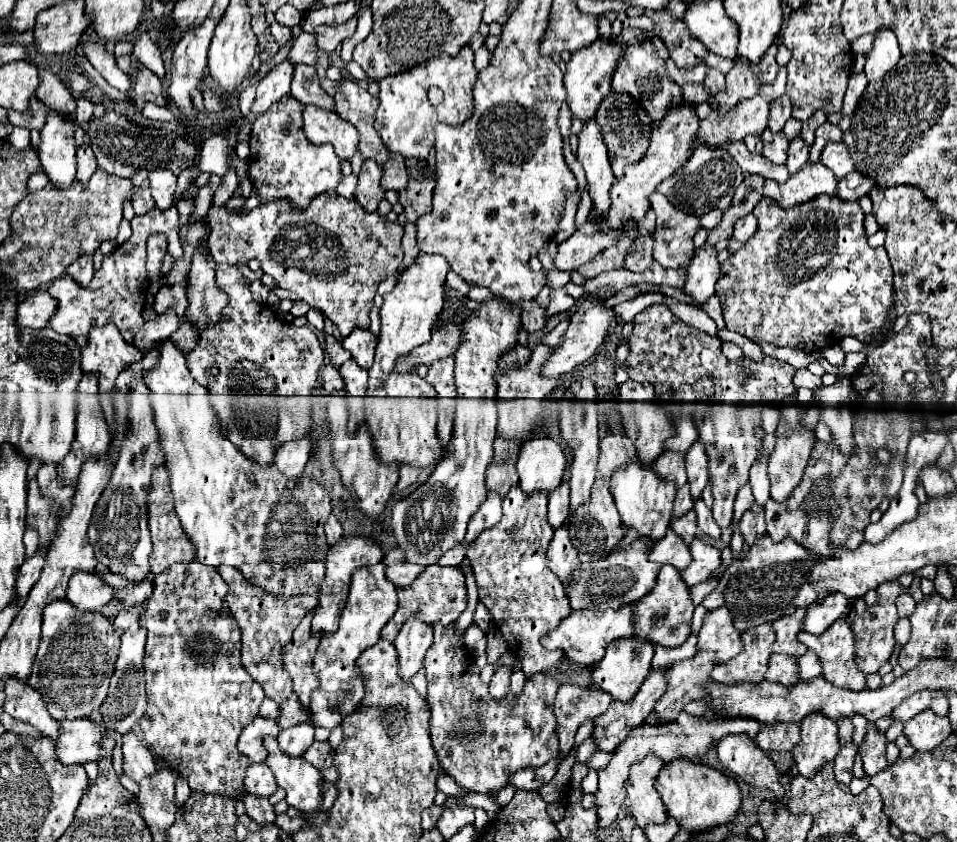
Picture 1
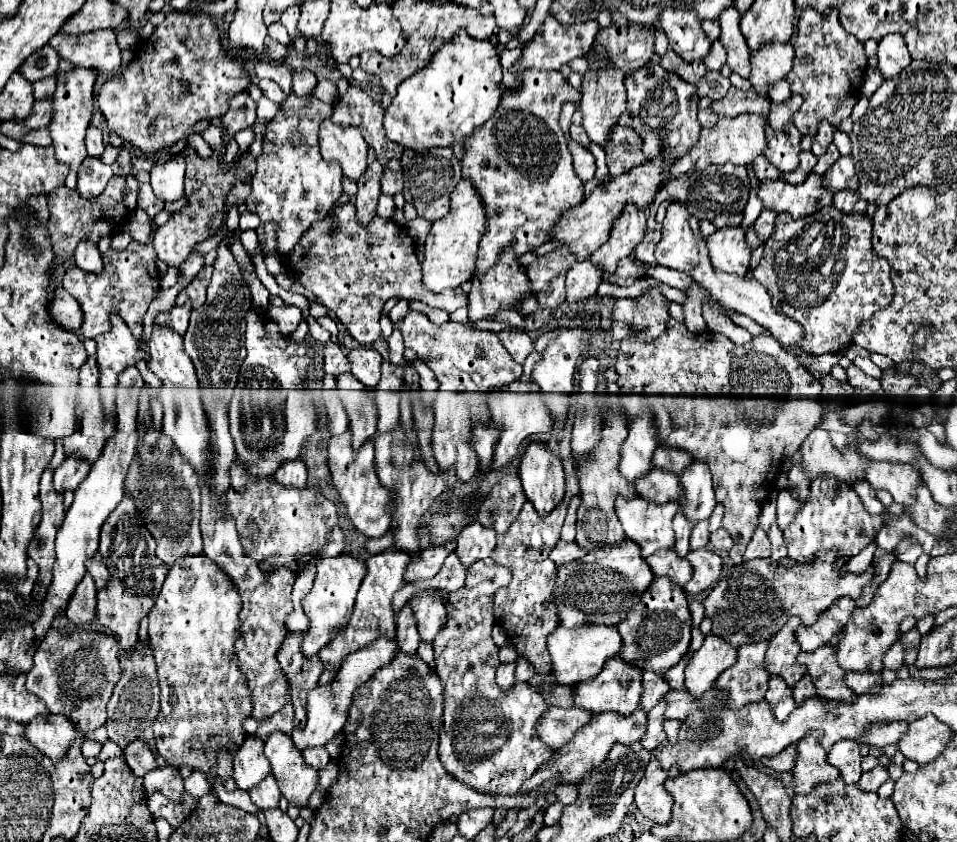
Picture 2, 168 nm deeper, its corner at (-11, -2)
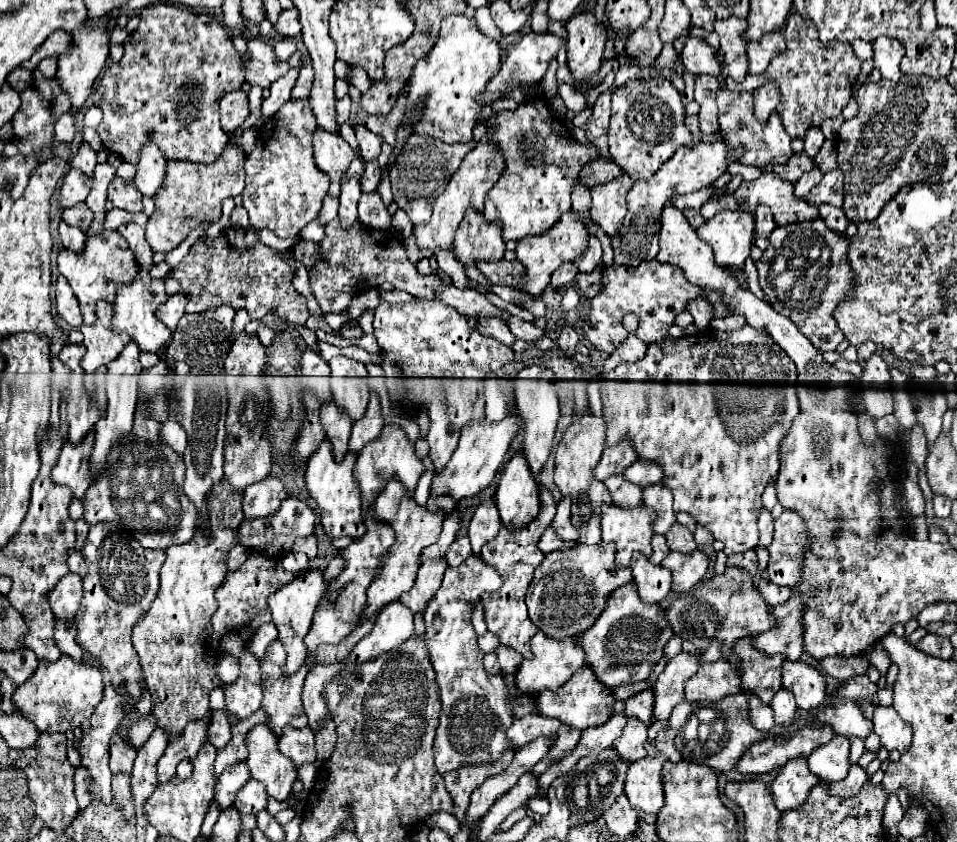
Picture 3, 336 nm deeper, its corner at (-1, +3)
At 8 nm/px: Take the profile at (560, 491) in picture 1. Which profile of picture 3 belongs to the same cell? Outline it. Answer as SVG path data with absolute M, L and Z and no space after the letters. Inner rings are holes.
M563 497L563 499L557 503L557 515L555 515L551 527L555 529L557 537L561 537L563 541L577 541L577 539L579 539L579 533L577 533L577 529L573 529L573 525L571 525L569 507L571 507L571 499L569 499L569 497Z

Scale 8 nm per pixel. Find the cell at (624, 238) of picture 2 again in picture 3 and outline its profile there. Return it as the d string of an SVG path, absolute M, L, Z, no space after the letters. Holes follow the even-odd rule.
M623 173L615 181L591 189L591 197L593 197L591 221L597 227L601 227L607 233L607 237L615 237L615 233L619 233L623 225L623 217L627 213L625 195L631 183L633 179L627 173Z

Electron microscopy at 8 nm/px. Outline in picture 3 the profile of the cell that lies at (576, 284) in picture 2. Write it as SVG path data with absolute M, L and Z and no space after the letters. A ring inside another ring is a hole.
M591 235L591 237L589 237L589 247L587 247L587 251L585 251L581 257L577 257L573 263L575 263L575 267L579 269L579 273L589 273L589 271L593 271L595 265L601 263L601 243L599 243L599 239Z

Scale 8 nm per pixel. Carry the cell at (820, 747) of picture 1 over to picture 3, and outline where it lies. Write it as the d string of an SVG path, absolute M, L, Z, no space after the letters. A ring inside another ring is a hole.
M799 757L799 759L801 761L795 761L795 759L787 761L787 765L779 769L775 781L771 783L773 801L781 811L799 807L805 801L809 789L819 781L819 777L815 777L815 773L807 769L805 757Z

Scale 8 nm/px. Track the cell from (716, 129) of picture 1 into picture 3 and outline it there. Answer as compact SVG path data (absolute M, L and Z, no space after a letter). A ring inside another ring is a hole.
M717 133L717 139L713 143L697 143L693 147L679 147L675 155L659 167L651 175L649 181L633 181L633 187L627 193L627 205L629 211L623 219L623 227L619 235L613 239L613 249L615 249L615 265L625 265L625 267L635 267L641 261L651 261L655 259L659 251L659 217L661 209L667 205L667 201L673 195L685 195L699 191L707 185L711 185L729 165L729 161L739 159L743 155L743 147L731 149L727 141L723 139L721 133Z

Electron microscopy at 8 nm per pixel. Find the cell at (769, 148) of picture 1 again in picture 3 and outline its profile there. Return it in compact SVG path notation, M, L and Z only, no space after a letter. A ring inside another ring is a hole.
M721 87L717 93L717 107L719 107L719 131L723 133L723 137L727 137L725 141L733 147L737 147L737 145L745 147L745 153L739 159L741 163L765 167L767 163L787 163L789 161L789 157L793 153L789 133L785 131L777 113L771 113L767 123L759 123L755 119L753 94L751 92L735 93L735 91L729 91L727 87Z

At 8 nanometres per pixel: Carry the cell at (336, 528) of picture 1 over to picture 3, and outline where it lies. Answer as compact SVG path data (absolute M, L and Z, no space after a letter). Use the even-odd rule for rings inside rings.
M311 535L307 539L299 539L295 545L293 545L293 551L303 551L309 559L315 559L319 547L317 547L317 537Z

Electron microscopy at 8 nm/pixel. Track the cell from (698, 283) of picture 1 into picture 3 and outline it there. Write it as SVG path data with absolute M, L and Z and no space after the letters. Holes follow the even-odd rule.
M721 211L697 229L697 235L713 247L717 265L737 269L751 253L753 233L753 215L745 211Z

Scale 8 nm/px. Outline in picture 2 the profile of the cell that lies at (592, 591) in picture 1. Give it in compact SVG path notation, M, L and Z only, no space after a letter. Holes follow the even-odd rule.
M630 540L609 550L587 552L583 558L577 558L569 564L557 568L555 596L553 602L557 606L559 626L577 628L581 624L605 624L615 626L637 604L637 594L649 588L653 582L653 572L649 564L642 558L639 545Z

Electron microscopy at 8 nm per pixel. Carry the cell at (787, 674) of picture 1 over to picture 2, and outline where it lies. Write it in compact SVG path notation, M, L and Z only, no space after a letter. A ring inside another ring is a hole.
M771 678L769 680L769 690L765 694L765 700L771 706L771 710L773 710L773 714L779 722L787 720L787 716L795 708L791 692L793 690L785 690L785 682L781 682L781 678Z

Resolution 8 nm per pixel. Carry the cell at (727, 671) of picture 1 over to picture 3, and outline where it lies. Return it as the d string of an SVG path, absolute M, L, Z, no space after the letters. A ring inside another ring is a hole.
M727 657L703 663L699 671L685 683L687 701L719 701L727 695L743 693L739 689L739 669Z

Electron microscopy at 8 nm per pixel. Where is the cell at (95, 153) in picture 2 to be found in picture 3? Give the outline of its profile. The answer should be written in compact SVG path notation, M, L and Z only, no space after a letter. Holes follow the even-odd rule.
M83 141L83 143L79 145L79 149L77 149L77 153L73 155L71 165L77 167L77 169L81 169L83 173L91 175L93 169L95 169L95 165L97 165L97 151L95 151L89 143Z

